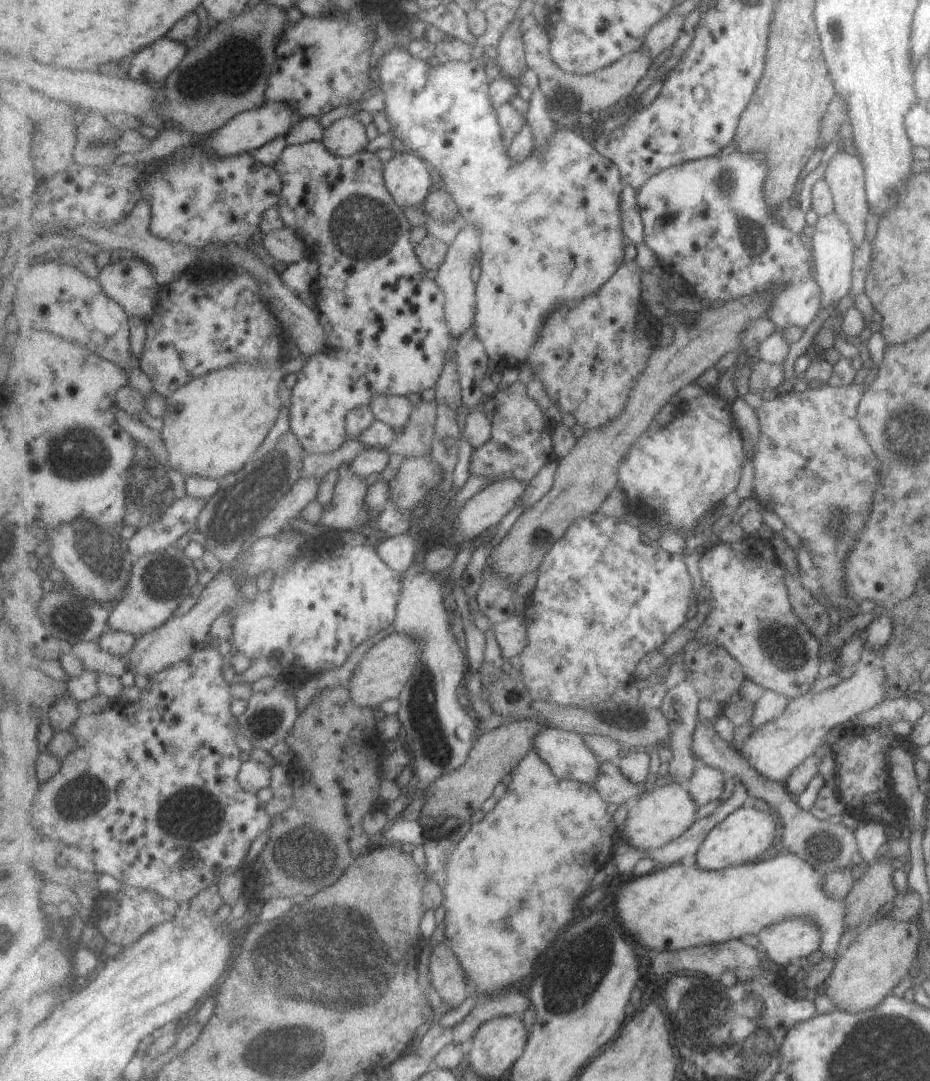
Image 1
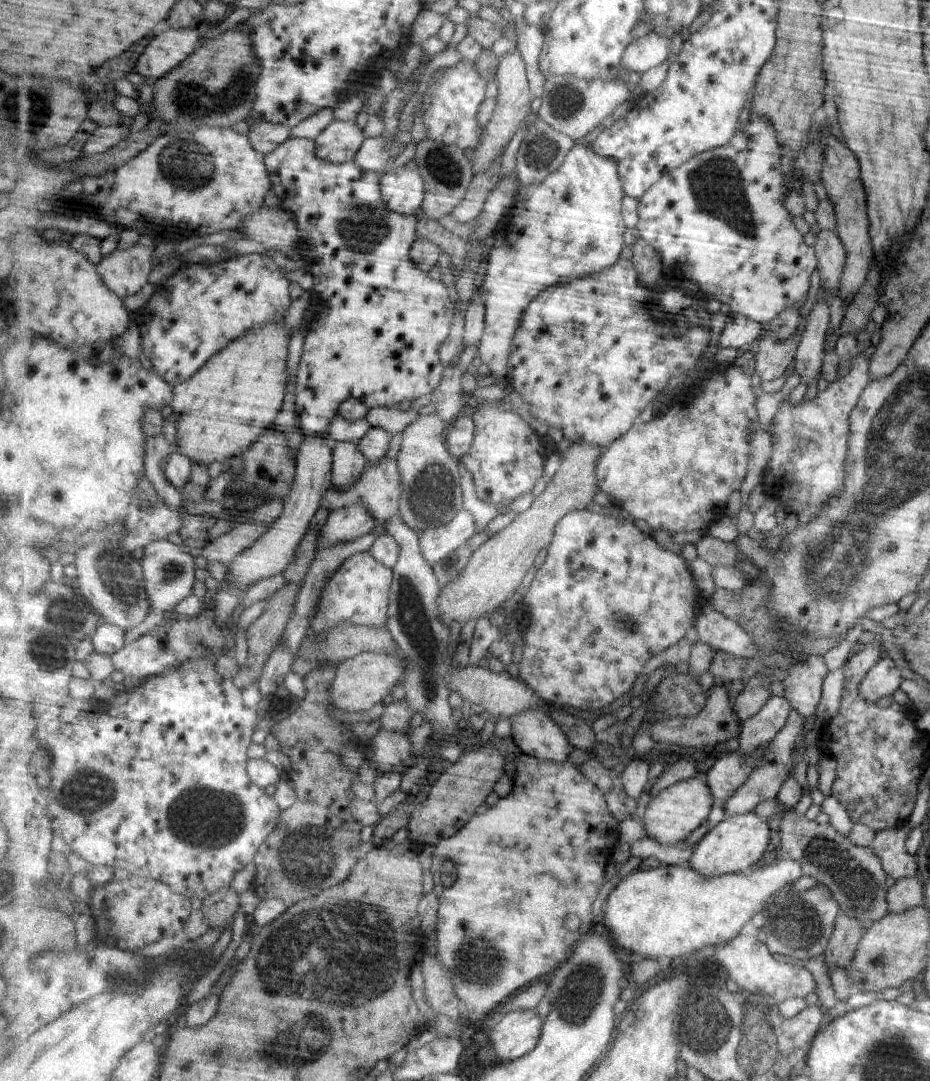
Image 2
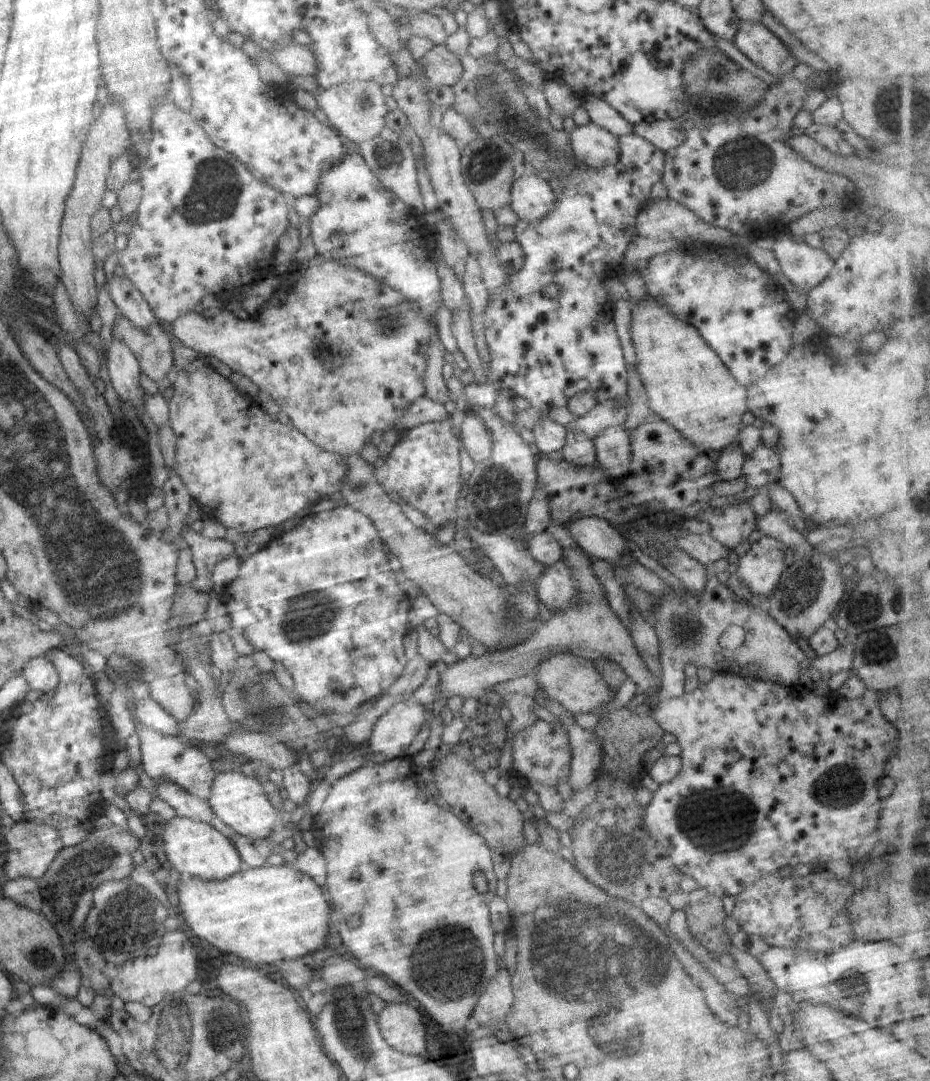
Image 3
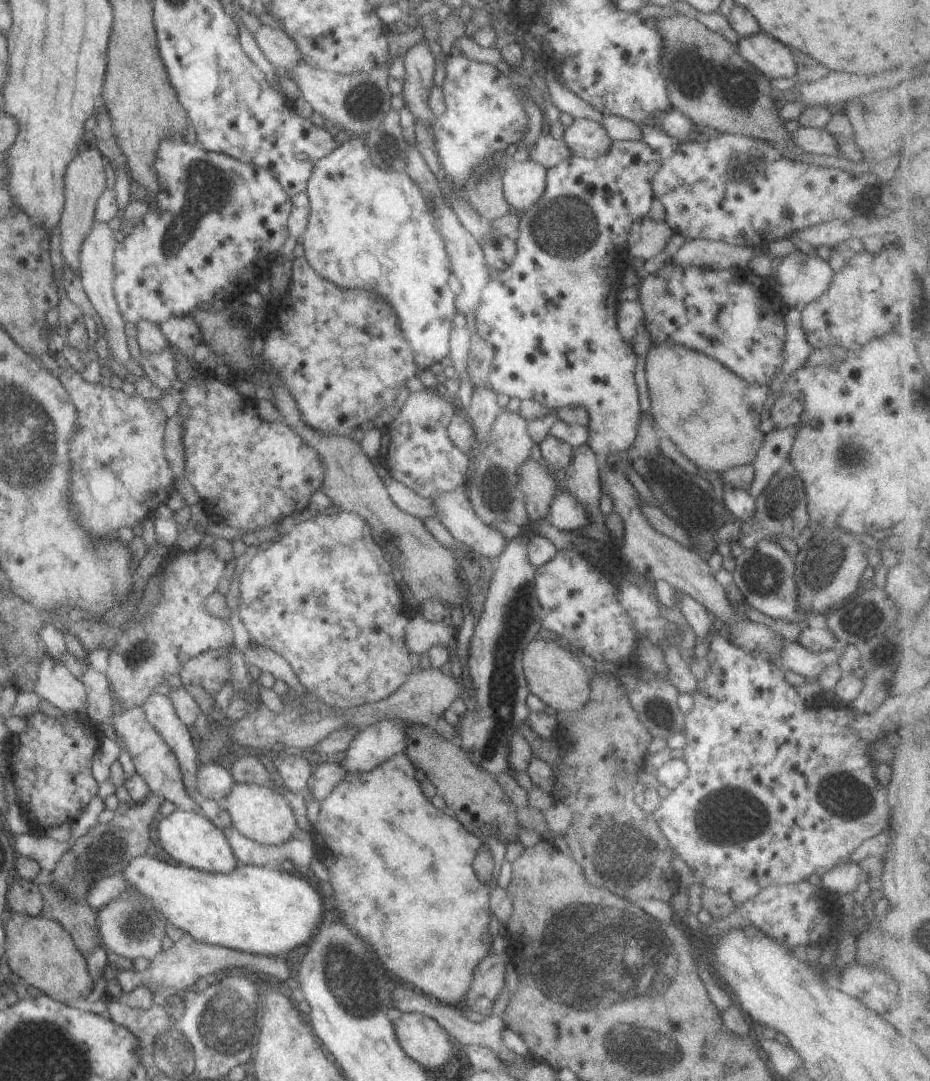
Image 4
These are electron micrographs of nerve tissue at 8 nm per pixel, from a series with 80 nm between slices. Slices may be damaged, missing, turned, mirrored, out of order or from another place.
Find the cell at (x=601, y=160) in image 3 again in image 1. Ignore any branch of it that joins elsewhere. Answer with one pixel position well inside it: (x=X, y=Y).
(x=347, y=137)

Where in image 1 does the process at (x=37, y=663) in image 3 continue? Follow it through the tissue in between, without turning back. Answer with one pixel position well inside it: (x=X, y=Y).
(x=776, y=750)

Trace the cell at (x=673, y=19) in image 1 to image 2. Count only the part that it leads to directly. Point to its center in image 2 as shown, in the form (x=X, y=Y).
(x=649, y=51)

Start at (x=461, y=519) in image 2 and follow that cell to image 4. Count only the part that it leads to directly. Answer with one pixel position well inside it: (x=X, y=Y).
(x=454, y=512)

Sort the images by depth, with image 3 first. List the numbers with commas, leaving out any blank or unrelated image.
3, 2, 4, 1

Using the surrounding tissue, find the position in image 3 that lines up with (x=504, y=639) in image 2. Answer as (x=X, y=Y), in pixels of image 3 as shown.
(x=425, y=639)

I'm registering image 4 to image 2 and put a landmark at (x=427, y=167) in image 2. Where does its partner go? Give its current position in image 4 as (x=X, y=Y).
(x=502, y=167)

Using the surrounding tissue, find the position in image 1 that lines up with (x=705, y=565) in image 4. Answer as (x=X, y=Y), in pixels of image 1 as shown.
(x=224, y=565)

